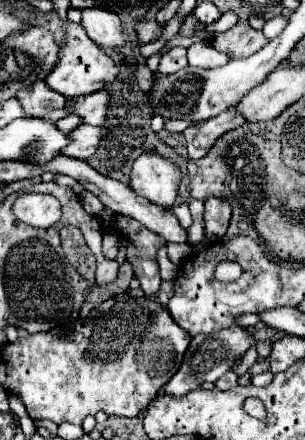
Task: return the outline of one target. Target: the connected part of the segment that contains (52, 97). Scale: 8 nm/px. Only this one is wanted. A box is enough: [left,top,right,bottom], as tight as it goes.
[17,79,65,117]

